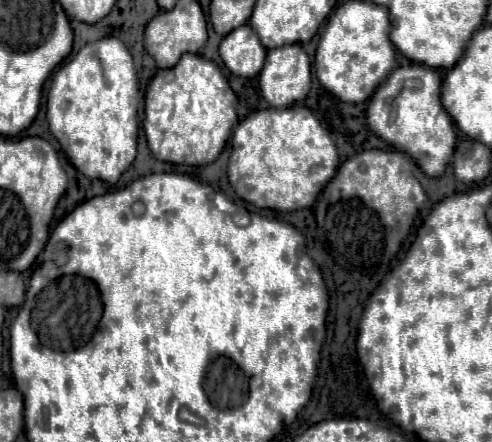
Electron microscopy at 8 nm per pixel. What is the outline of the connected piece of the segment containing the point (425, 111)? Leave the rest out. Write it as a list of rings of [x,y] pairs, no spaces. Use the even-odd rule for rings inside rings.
[[[412,64],[390,72],[388,80],[370,98],[366,120],[372,132],[392,144],[396,150],[410,154],[428,176],[442,176],[454,152],[454,122],[440,102],[440,74],[428,66]]]

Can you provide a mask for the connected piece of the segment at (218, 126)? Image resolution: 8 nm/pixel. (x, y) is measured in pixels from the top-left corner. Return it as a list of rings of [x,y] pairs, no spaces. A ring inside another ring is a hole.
[[[198,54],[182,56],[176,68],[158,70],[146,90],[144,132],[152,154],[170,164],[204,166],[218,158],[238,122],[232,92],[222,70]]]

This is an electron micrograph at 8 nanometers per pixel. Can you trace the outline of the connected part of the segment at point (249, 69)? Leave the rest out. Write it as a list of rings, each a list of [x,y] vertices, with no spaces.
[[[244,24],[236,28],[236,32],[230,32],[222,38],[220,56],[232,74],[254,78],[264,66],[266,48],[260,44],[256,32],[248,24]]]

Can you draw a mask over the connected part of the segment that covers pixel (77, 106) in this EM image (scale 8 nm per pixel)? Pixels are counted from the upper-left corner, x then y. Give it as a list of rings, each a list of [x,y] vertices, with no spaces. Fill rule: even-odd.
[[[108,36],[86,44],[70,62],[56,70],[48,92],[46,118],[50,132],[78,172],[114,184],[136,158],[136,110],[138,78],[132,54],[122,40]]]

